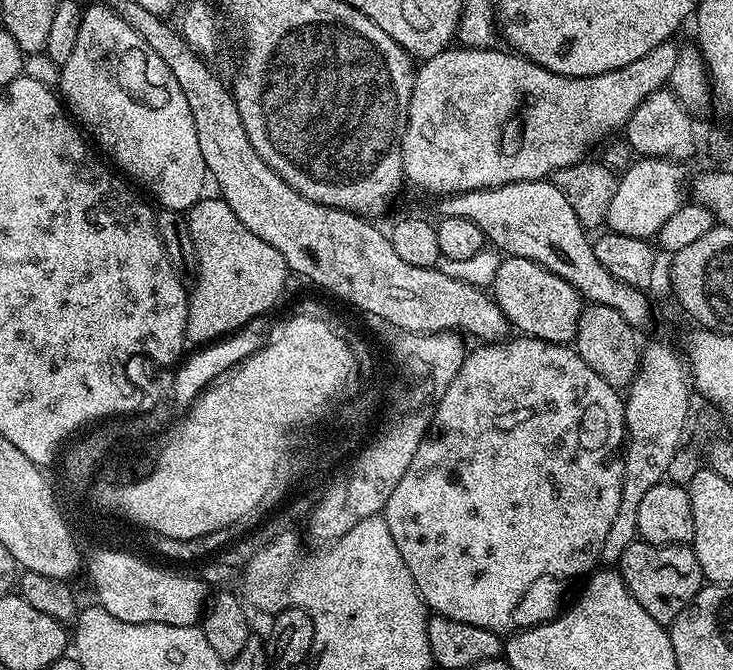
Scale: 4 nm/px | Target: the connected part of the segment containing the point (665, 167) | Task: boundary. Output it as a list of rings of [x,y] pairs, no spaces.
[[[640,158],[619,177],[614,199],[610,201],[607,227],[618,234],[648,240],[686,200],[686,180],[679,163],[671,160]]]

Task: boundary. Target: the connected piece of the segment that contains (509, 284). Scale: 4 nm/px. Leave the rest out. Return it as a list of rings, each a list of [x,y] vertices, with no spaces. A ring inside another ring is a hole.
[[[505,255],[500,261],[490,292],[517,333],[555,344],[571,345],[575,341],[582,297],[574,286],[570,286],[570,282],[546,270],[538,262]]]

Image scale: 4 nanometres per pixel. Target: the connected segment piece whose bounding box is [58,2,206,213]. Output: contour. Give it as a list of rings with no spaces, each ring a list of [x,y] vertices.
[[[102,2],[83,9],[74,50],[59,69],[58,92],[75,123],[91,137],[95,147],[113,165],[120,164],[119,171],[141,189],[144,187],[160,208],[187,213],[201,200],[206,169],[202,150],[198,150],[194,114],[190,114],[186,94],[182,94],[182,86],[178,86],[178,78],[174,78],[170,66],[166,66],[166,62],[154,54],[152,47]]]

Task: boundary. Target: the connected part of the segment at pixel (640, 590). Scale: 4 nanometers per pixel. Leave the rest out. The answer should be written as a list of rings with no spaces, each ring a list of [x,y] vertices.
[[[634,542],[630,546],[626,546],[626,550],[620,555],[618,571],[626,582],[630,594],[638,602],[638,606],[642,606],[642,610],[646,610],[646,614],[650,614],[650,618],[654,618],[654,622],[665,626],[671,626],[675,622],[678,614],[682,614],[684,607],[697,596],[706,583],[702,574],[702,566],[698,566],[696,553],[692,551],[691,547],[683,544]]]

